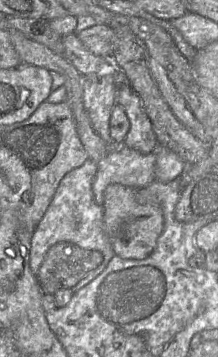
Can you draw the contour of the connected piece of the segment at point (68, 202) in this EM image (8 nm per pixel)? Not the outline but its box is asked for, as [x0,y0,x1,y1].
[29,159,115,293]

